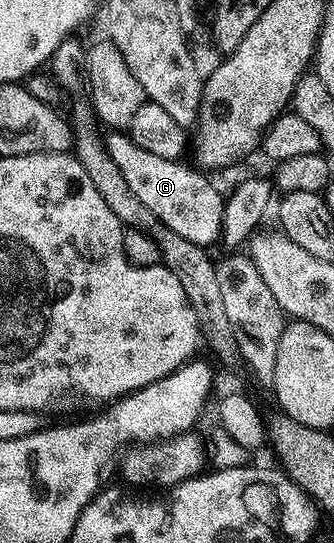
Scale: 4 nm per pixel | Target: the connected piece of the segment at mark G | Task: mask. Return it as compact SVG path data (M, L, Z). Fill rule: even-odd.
M125 133L111 134L114 135L109 135L106 147L112 160L116 160L116 168L120 168L124 180L128 180L128 188L132 188L136 198L168 228L180 232L180 236L184 236L186 240L192 240L192 244L213 247L213 242L217 238L219 241L224 234L224 194L206 179L209 177L193 165L185 166L185 161L155 156L153 152L147 152L130 141Z

